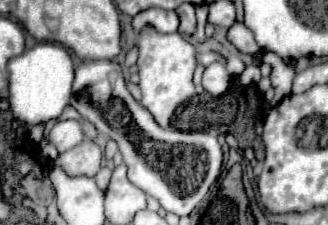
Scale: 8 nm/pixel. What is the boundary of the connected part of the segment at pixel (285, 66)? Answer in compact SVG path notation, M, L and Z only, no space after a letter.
M265 53L263 55L263 63L269 63L273 67L271 81L273 81L275 97L273 97L271 105L275 107L283 97L287 97L291 93L291 81L295 77L295 67L293 67L291 61L285 61L279 55L275 55L275 53Z

